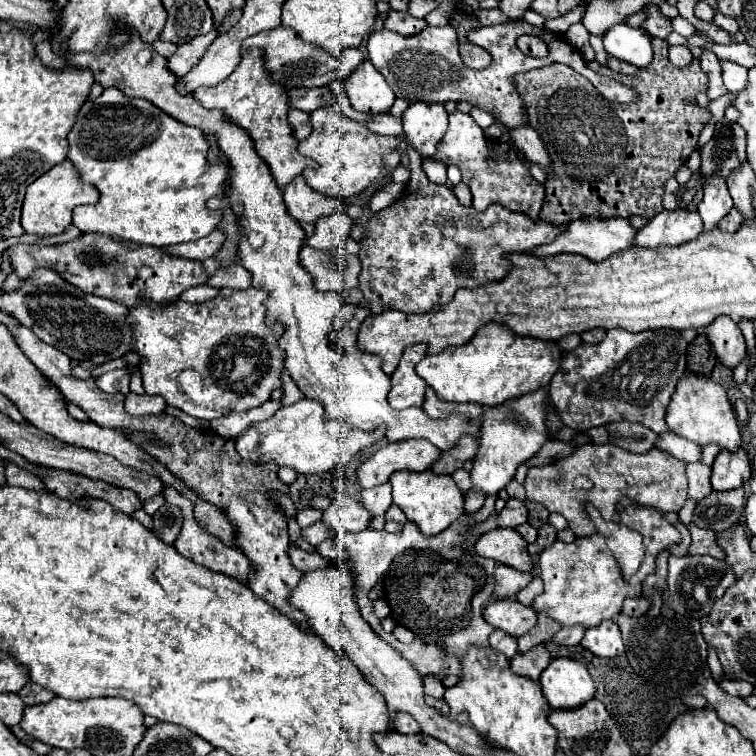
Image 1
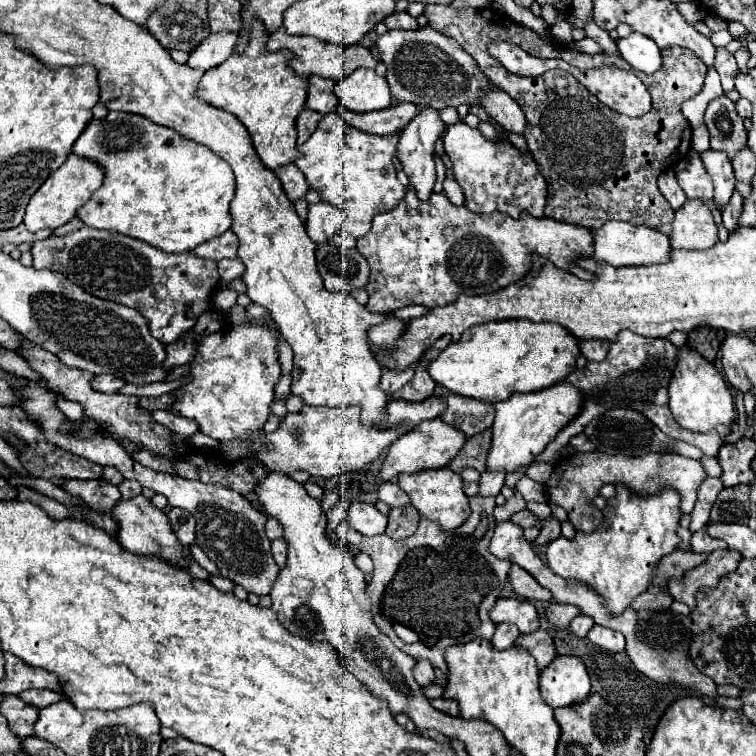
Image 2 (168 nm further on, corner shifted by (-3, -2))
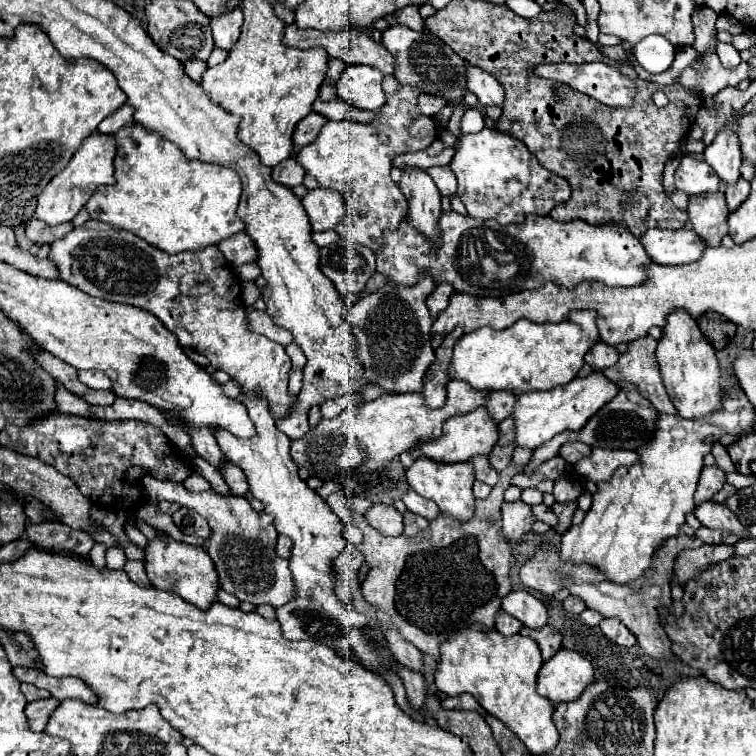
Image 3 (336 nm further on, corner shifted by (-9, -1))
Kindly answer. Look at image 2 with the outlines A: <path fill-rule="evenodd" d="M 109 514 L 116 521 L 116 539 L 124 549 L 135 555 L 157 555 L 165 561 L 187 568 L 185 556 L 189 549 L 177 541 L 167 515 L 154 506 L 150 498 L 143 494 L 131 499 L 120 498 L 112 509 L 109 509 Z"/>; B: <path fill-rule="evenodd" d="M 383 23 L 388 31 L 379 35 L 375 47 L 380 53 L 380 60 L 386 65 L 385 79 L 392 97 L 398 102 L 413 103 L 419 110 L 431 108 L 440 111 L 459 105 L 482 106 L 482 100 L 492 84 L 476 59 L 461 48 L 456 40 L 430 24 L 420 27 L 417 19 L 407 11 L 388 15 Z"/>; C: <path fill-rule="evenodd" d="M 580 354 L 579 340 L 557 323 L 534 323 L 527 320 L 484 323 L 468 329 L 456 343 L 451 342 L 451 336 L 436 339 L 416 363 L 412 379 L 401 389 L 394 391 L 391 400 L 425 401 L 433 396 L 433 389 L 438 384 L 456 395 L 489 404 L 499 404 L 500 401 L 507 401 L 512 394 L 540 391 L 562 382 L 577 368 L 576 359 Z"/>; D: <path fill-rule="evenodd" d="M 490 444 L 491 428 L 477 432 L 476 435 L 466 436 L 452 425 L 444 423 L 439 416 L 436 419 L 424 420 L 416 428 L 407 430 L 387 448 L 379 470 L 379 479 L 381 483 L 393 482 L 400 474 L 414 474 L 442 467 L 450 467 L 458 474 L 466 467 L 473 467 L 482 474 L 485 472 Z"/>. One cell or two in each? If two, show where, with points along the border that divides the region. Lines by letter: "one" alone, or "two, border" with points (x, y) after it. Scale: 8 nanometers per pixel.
A: one
B: two, border (419, 28), (403, 29), (388, 30)
C: two, border (451, 342), (427, 366), (427, 372), (436, 384)
D: two, border (467, 436), (458, 451), (447, 466)

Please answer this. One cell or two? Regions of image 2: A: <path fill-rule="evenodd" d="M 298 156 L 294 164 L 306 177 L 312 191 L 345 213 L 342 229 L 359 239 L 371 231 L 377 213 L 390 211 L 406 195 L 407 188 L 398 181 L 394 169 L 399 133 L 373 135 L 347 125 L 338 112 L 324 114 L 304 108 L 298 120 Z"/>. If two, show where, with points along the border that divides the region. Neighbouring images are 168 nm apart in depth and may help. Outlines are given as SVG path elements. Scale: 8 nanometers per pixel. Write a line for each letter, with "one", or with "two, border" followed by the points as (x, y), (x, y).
A: two, border (323, 116), (317, 122), (309, 137), (297, 146)

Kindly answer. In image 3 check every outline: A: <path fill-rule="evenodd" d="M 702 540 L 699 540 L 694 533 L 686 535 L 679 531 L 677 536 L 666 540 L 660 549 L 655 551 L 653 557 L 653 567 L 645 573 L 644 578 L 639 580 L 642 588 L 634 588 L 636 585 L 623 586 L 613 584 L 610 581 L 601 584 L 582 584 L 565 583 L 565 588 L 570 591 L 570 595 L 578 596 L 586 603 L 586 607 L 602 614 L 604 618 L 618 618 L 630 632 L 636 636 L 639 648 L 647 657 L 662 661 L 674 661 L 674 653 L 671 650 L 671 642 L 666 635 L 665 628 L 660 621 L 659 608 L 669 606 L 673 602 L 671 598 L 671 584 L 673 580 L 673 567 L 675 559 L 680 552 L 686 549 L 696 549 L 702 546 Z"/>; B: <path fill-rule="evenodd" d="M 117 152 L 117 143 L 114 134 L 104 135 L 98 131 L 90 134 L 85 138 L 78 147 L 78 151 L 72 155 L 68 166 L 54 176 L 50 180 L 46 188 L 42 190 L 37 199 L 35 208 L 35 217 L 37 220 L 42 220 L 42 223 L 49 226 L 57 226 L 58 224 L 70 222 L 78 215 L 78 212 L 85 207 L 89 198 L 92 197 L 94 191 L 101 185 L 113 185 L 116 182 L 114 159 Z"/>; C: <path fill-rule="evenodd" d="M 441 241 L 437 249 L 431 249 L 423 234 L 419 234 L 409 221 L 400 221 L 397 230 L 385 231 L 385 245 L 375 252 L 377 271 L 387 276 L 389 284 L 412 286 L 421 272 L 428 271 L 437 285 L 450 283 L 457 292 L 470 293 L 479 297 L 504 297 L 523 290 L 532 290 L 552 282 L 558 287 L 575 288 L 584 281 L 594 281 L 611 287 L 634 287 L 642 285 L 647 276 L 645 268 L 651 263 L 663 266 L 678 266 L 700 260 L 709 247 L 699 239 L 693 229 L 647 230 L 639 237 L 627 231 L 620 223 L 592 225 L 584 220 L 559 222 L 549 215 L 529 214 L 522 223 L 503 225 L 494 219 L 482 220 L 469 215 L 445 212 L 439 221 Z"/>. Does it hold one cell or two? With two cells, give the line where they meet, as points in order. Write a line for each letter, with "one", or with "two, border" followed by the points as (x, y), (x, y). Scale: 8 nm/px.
A: one
B: one
C: two, border (639, 237), (638, 239), (645, 252), (653, 262)

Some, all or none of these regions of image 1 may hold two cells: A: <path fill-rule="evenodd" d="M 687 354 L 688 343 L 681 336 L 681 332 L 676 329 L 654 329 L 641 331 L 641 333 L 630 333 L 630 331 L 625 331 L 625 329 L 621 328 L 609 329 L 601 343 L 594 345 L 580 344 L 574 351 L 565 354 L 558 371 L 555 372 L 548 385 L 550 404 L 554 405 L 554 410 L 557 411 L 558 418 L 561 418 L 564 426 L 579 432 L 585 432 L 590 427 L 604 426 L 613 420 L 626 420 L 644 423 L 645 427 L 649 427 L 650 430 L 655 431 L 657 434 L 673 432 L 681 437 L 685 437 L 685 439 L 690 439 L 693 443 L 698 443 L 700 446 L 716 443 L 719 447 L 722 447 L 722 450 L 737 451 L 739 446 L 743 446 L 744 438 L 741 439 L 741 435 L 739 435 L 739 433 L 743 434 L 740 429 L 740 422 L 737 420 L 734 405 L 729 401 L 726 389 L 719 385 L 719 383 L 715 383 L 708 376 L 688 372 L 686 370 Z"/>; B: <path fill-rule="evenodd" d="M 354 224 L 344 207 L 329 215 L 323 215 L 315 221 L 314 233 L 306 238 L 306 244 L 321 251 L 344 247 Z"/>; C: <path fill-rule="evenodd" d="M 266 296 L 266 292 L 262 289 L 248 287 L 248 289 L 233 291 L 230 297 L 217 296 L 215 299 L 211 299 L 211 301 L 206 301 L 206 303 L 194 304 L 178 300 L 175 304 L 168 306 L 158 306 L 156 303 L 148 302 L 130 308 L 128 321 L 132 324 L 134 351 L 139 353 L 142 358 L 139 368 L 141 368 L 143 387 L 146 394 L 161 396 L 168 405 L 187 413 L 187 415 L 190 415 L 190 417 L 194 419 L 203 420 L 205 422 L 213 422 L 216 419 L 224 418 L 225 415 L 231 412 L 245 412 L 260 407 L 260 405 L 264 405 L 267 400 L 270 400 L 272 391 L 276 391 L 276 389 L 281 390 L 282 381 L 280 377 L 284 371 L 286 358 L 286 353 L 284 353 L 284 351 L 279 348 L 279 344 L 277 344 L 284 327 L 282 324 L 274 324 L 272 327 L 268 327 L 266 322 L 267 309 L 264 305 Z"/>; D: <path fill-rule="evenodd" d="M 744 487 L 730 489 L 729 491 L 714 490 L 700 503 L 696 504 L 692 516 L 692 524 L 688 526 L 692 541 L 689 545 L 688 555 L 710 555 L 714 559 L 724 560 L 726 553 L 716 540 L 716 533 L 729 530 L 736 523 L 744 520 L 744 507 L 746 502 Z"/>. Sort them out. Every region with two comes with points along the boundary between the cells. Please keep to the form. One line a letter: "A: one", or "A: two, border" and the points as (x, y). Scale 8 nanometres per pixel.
A: two, border (687, 371), (676, 382), (666, 407), (665, 422), (670, 431)
B: one
C: one
D: two, border (692, 524), (694, 523), (701, 528), (708, 528), (715, 533)

